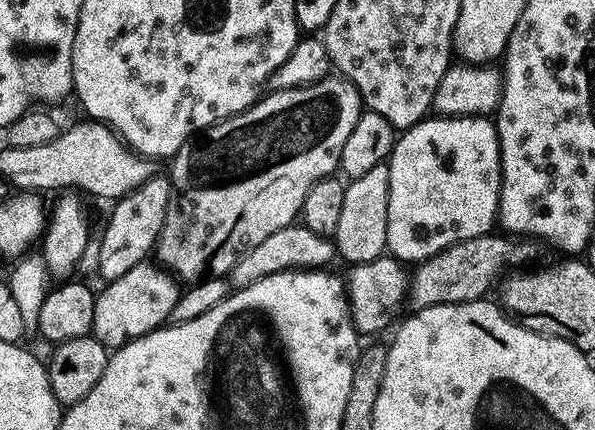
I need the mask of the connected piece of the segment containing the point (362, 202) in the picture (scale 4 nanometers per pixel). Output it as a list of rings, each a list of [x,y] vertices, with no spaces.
[[[388,164],[374,166],[370,174],[351,181],[346,187],[346,202],[342,202],[342,218],[334,237],[336,251],[349,260],[349,265],[369,264],[381,259],[388,252],[388,211],[390,210],[390,170]]]

